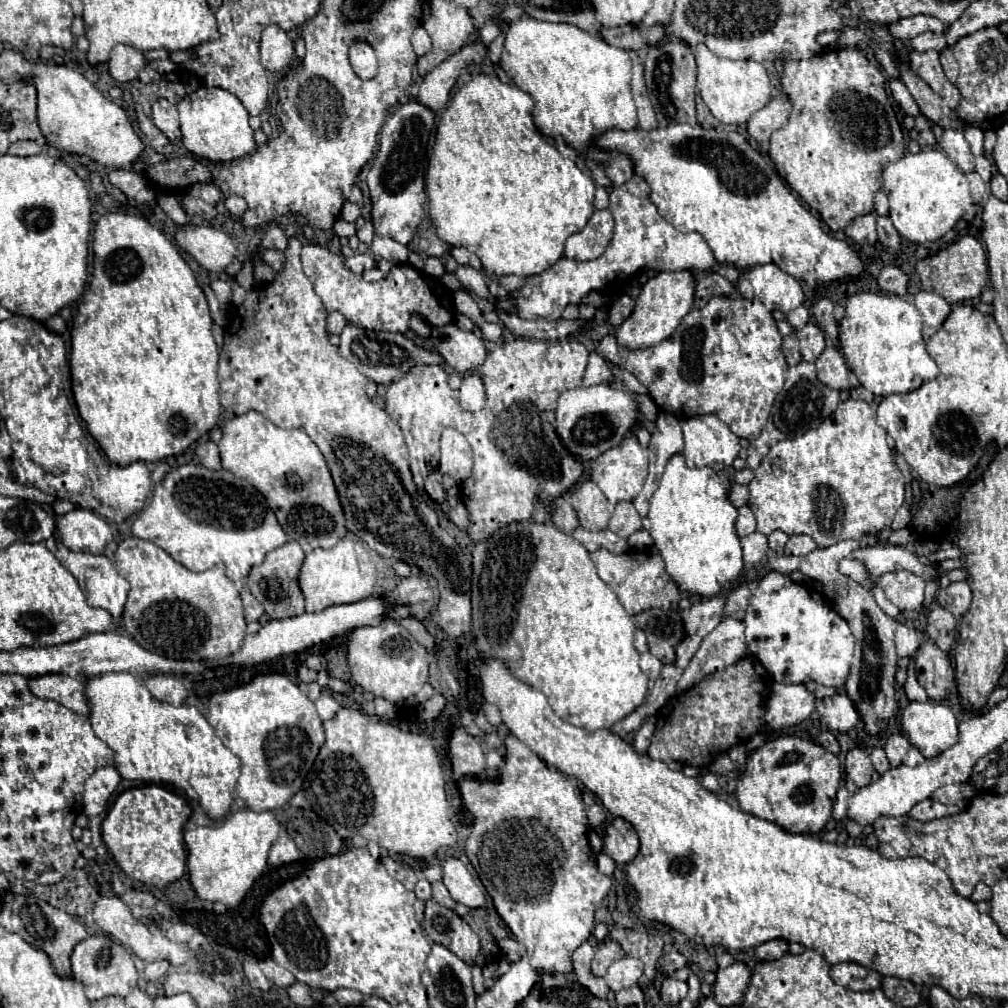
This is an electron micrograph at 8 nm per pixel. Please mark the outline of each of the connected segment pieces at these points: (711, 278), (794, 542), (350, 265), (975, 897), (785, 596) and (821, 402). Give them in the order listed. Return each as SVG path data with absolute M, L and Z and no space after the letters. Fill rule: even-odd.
M704 273L698 277L698 283L696 283L696 297L694 297L694 307L704 307L714 295L732 295L734 293L734 285L720 277L718 273Z
M792 535L784 547L784 553L786 555L808 555L814 549L816 549L816 543L808 535Z
M354 253L354 255L350 255L350 257L344 257L344 267L346 267L346 269L352 269L352 273L360 275L364 269L376 267L376 261L374 261L372 255Z
M978 883L976 887L974 887L974 893L970 895L970 899L972 901L990 901L990 897L992 897L992 891L990 891L990 887L986 885L986 883Z
M776 571L758 581L744 615L746 643L775 683L814 681L826 687L844 687L854 653L854 635L848 623L824 600L822 595L810 593L804 584Z
M800 361L798 365L788 367L786 383L784 383L784 389L780 391L780 395L774 401L774 407L772 407L772 413L770 413L770 421L768 421L766 429L762 431L762 435L756 441L752 441L750 447L748 447L748 459L746 459L748 469L754 471L760 465L760 461L764 459L764 455L768 453L770 445L774 445L776 441L790 439L790 437L794 437L798 433L804 433L804 431L820 425L826 417L830 417L832 411L836 409L836 405L840 403L838 395L840 393L836 389L830 389L824 383L818 381L814 363Z

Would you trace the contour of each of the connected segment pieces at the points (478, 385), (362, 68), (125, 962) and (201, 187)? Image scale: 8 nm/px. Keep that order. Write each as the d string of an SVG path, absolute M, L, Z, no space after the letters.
M476 371L466 373L462 377L462 385L458 389L458 401L466 411L480 411L484 407L484 385Z
M356 41L350 47L350 63L360 79L372 79L378 73L378 59L374 49L364 41Z
M90 935L88 939L80 941L74 947L70 961L72 961L74 979L84 985L84 993L90 1001L104 999L110 995L126 997L136 987L138 971L134 967L132 955L120 943L116 943L114 939L110 939L106 935Z
M196 183L190 189L190 195L200 197L200 199L204 199L210 205L218 205L222 201L222 193L218 191L218 187L214 183Z

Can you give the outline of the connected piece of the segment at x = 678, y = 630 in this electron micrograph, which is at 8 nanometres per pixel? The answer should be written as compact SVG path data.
M648 609L636 615L638 627L646 633L648 649L664 665L676 661L676 647L686 637L680 611Z

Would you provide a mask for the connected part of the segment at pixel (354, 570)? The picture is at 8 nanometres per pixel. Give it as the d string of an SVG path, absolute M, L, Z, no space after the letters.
M340 539L330 549L314 549L306 555L302 571L300 571L300 589L306 599L306 613L320 613L326 607L356 603L372 595L376 585L376 561L374 553L366 549L362 543L352 539Z

